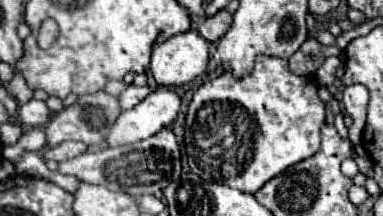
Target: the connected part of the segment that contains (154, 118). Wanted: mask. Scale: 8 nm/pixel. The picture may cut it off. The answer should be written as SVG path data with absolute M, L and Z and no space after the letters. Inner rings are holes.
M158 87L144 101L140 101L140 105L136 105L134 109L122 111L118 115L118 119L114 121L114 125L110 127L110 131L108 131L106 139L104 139L106 147L122 147L122 145L136 143L136 141L152 137L154 133L158 133L162 127L168 127L176 119L178 109L180 109L178 93L174 89L168 89L168 87Z

